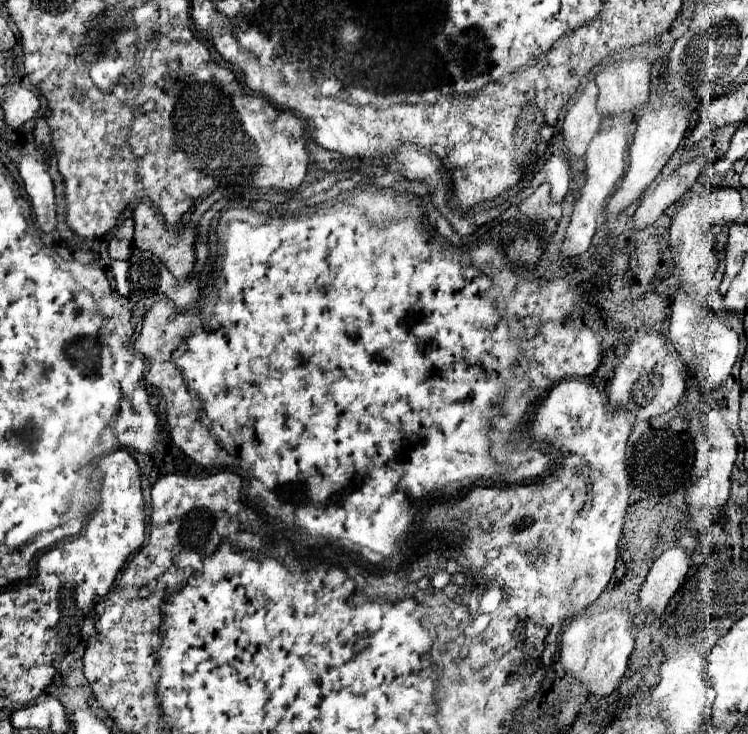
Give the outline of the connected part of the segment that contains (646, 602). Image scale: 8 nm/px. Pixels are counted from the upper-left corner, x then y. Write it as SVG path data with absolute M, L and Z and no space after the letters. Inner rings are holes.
M672 548L670 552L658 556L640 588L640 612L636 624L656 620L674 592L682 586L690 570L690 554L682 548Z

